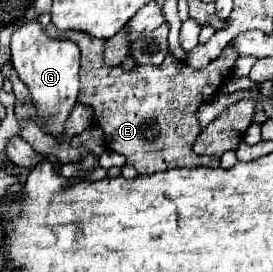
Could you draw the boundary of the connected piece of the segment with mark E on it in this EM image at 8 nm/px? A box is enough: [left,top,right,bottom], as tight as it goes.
[47,23,239,175]

